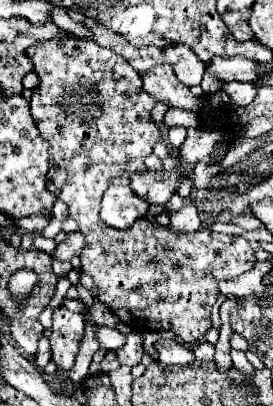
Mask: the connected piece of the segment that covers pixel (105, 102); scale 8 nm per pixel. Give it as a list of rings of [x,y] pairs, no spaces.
[[[51,39],[51,43],[37,43],[35,47],[29,49],[29,57],[35,65],[35,73],[39,75],[41,79],[41,85],[33,91],[33,97],[31,97],[31,115],[39,127],[39,131],[43,133],[43,139],[47,139],[51,143],[51,169],[47,173],[47,189],[57,197],[61,199],[67,207],[69,207],[69,215],[71,219],[77,221],[79,225],[79,231],[85,235],[85,247],[83,247],[83,253],[81,253],[81,271],[83,273],[89,273],[95,281],[95,285],[99,287],[101,295],[99,299],[119,317],[121,323],[125,325],[131,325],[133,329],[139,329],[139,331],[173,331],[177,333],[185,343],[189,341],[197,341],[201,339],[207,329],[211,329],[211,305],[217,301],[219,297],[219,281],[223,279],[231,279],[231,277],[237,277],[245,271],[249,271],[253,265],[255,265],[255,255],[253,255],[253,249],[249,245],[247,239],[243,237],[235,237],[235,235],[225,235],[225,233],[211,233],[211,231],[195,231],[195,233],[181,233],[181,231],[173,231],[171,227],[161,227],[161,225],[153,225],[149,223],[145,217],[137,219],[131,229],[125,229],[125,231],[119,231],[119,229],[113,229],[109,225],[105,225],[99,217],[99,211],[101,211],[101,197],[103,197],[103,191],[109,187],[109,185],[129,185],[131,173],[143,173],[147,171],[145,169],[145,157],[153,153],[153,147],[155,143],[161,139],[161,133],[159,129],[151,123],[151,109],[155,105],[155,99],[151,99],[143,89],[141,89],[141,81],[139,79],[133,79],[133,67],[129,63],[121,63],[123,59],[107,49],[107,47],[101,47],[97,43],[91,43],[91,41],[81,41],[81,39]]]

